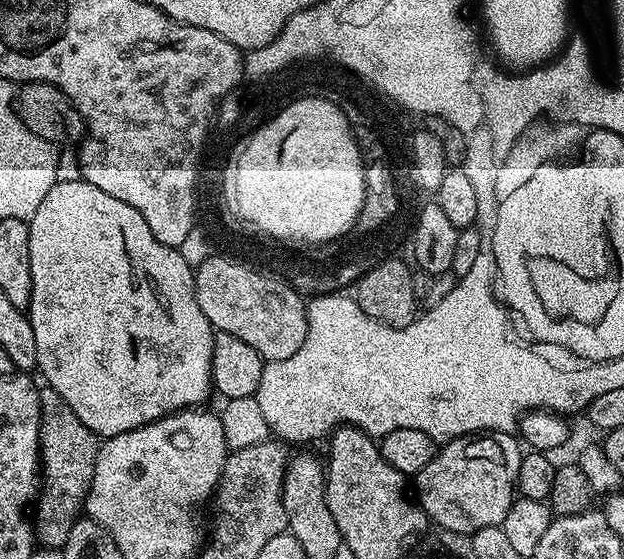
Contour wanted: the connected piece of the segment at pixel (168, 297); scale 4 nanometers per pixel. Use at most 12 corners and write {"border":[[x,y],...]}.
{"border":[[56,180],[29,222],[37,369],[100,439],[204,404],[195,269]]}

